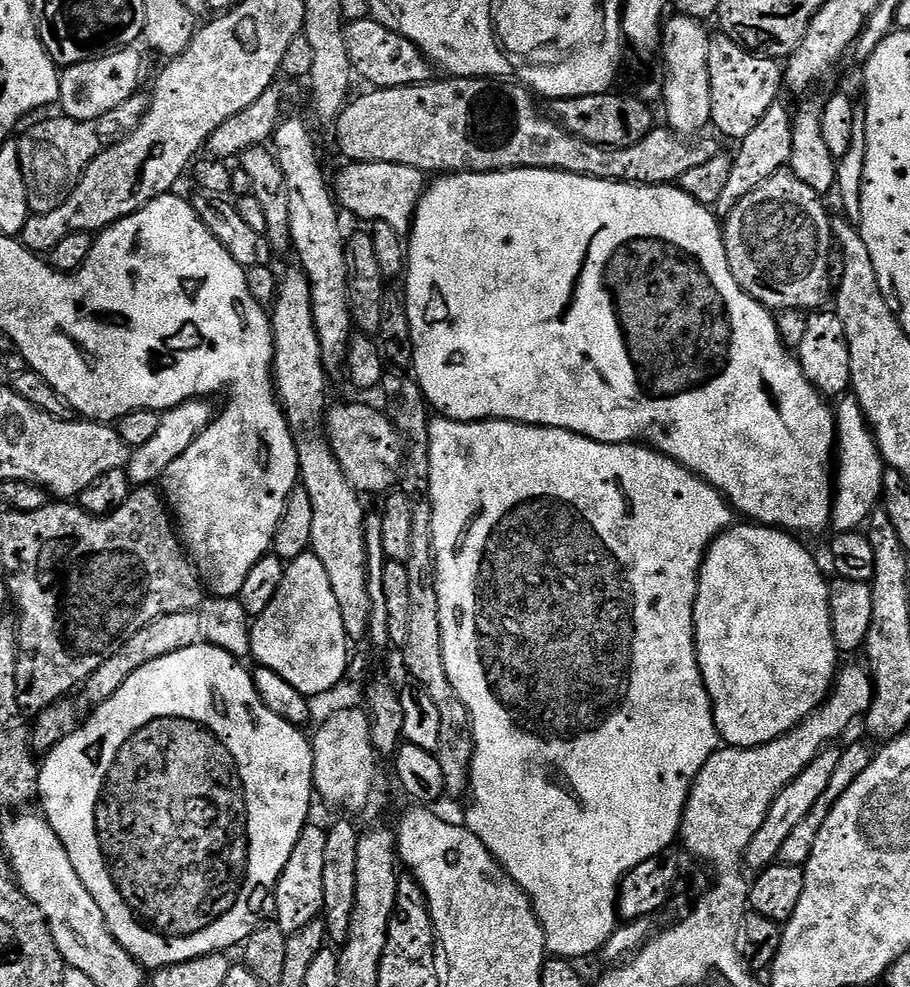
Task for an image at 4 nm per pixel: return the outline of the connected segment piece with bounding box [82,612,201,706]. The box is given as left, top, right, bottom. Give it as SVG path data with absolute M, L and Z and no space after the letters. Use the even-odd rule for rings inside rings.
M196 612L166 614L162 618L150 622L150 626L138 630L138 634L134 634L134 638L130 638L130 642L126 642L126 646L122 646L122 650L118 650L118 654L104 657L102 666L98 666L98 670L94 670L92 677L84 681L82 693L84 692L85 702L92 704L91 706L98 706L102 702L106 702L124 685L126 678L130 678L134 674L134 670L147 668L148 664L155 660L164 660L166 654L186 652L190 646L199 643L201 643L200 627Z

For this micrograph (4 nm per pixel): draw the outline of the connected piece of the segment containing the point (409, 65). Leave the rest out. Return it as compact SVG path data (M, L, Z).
M375 18L360 21L350 21L344 25L346 34L346 50L350 54L353 73L360 76L366 83L377 88L405 88L415 84L427 84L430 80L428 71L430 65L420 48L402 34L390 30L384 24L379 24Z

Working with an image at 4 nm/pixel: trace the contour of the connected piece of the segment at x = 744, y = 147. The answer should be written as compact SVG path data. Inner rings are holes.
M783 102L772 104L770 110L762 114L758 126L754 126L754 130L750 130L750 134L746 134L746 138L738 142L737 148L740 149L732 156L730 178L714 206L717 217L727 218L734 206L738 206L742 198L746 198L746 194L758 190L758 186L762 186L772 176L777 176L785 166L791 165L793 119L793 113L788 113L788 108Z

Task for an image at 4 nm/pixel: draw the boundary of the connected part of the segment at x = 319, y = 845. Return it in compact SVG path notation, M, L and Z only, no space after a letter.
M315 822L304 825L302 834L298 834L298 842L294 842L294 850L290 850L290 859L276 883L276 911L274 923L291 934L302 930L302 926L310 926L310 922L321 919L322 906L322 853L326 851L326 831Z

